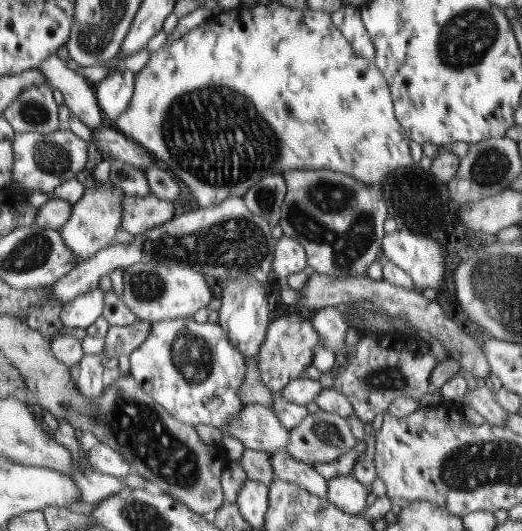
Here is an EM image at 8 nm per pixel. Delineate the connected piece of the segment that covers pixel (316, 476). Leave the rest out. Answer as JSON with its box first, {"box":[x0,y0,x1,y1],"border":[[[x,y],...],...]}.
{"box":[270,448,327,498],"border":[[[286,448],[271,452],[270,457],[276,479],[298,484],[320,498],[327,497],[327,479],[312,466],[294,459]]]}

